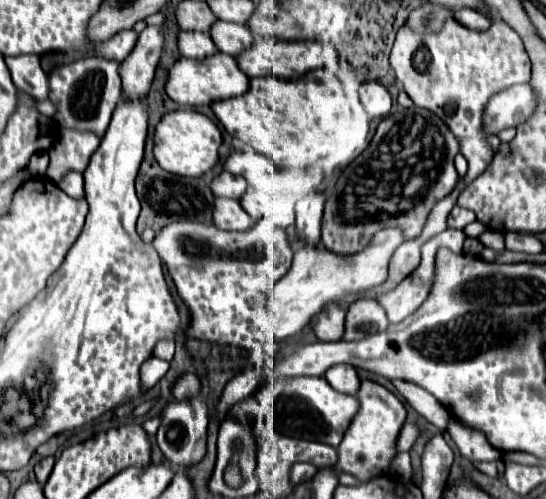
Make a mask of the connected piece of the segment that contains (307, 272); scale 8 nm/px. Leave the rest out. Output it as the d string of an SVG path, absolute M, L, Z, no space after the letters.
M380 230L380 234L376 234L376 238L372 238L372 242L368 244L368 250L356 254L356 258L336 258L336 254L328 254L328 250L324 248L312 250L310 246L298 250L294 254L292 268L274 288L270 322L276 338L284 340L300 334L300 330L312 320L312 314L316 314L316 310L320 310L324 302L332 302L332 298L340 300L344 294L384 284L388 280L390 256L400 244L400 230Z

